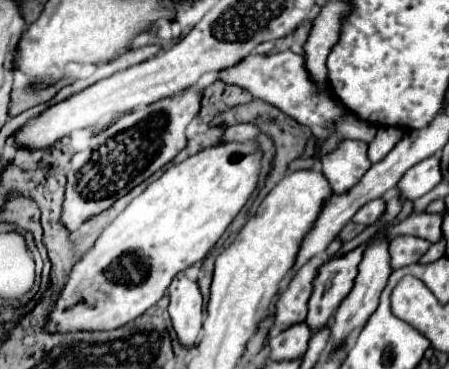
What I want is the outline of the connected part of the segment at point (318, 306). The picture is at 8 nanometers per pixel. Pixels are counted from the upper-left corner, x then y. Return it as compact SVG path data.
M365 244L349 250L347 254L327 260L317 270L317 276L313 280L313 294L309 298L309 314L305 320L311 326L311 330L327 326L341 300L349 294L363 250Z

